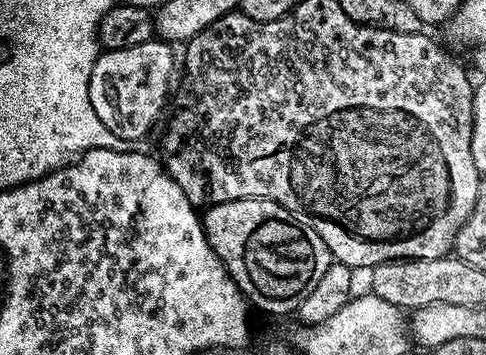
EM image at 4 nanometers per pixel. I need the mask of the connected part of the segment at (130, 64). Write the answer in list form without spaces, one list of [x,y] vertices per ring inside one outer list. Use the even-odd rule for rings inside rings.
[[[154,37],[148,43],[130,45],[130,49],[114,49],[97,55],[88,82],[90,105],[109,136],[140,139],[151,129],[172,79],[171,50],[167,42]]]

